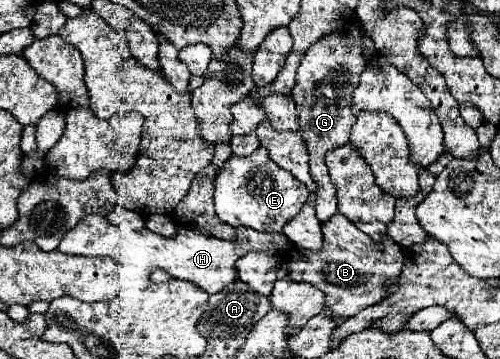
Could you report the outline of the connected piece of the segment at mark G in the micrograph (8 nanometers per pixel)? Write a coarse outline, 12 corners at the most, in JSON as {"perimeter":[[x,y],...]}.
{"perimeter":[[360,29],[304,55],[292,99],[316,181],[316,217],[336,211],[324,155],[348,143],[366,67]]}

